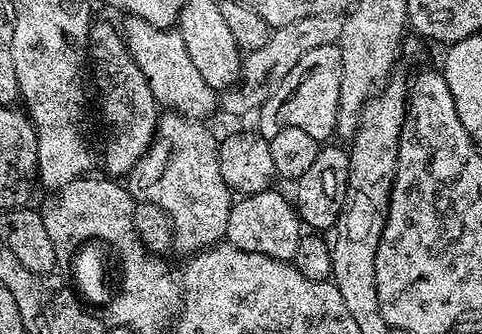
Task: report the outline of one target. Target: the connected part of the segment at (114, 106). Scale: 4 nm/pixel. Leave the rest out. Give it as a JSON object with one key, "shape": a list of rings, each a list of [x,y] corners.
{"shape":[[[95,22],[90,29],[89,50],[98,51],[98,75],[106,79],[102,83],[102,115],[110,122],[110,144],[106,147],[105,174],[110,177],[126,177],[154,142],[160,105],[152,89],[148,89],[148,81],[140,65],[136,65],[117,26]]]}

